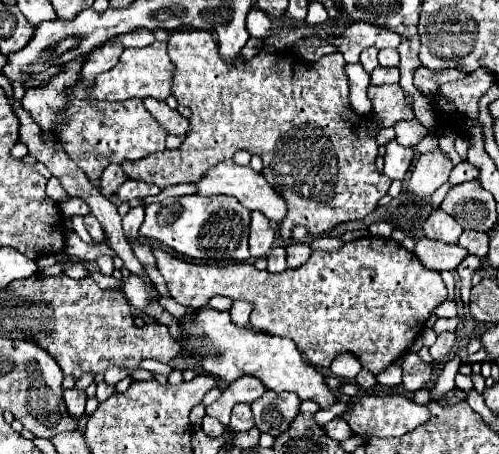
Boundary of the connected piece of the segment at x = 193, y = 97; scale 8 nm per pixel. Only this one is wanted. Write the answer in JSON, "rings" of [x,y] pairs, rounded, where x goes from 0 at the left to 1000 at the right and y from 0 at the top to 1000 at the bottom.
{"rings":[[[369,57],[343,75],[339,123],[351,145],[347,211],[359,229],[379,233],[387,247],[379,295],[355,330],[327,330],[319,339],[291,344],[287,352],[251,357],[246,374],[255,374],[259,392],[303,401],[319,414],[387,401],[403,396],[419,370],[463,350],[475,330],[495,330],[499,339],[515,339],[527,352],[531,396],[575,445],[575,480],[563,493],[567,524],[579,524],[583,502],[595,493],[611,498],[619,515],[643,520],[683,489],[727,485],[760,454],[760,441],[776,427],[784,396],[752,374],[760,317],[743,291],[758,282],[790,280],[804,264],[832,260],[800,185],[743,185],[743,247],[719,256],[699,225],[699,185],[695,163],[687,159],[691,132],[679,115],[655,119],[631,141],[607,137],[575,110],[519,110],[503,132],[491,137],[483,119],[475,119],[471,137],[451,137],[423,70]]]}

